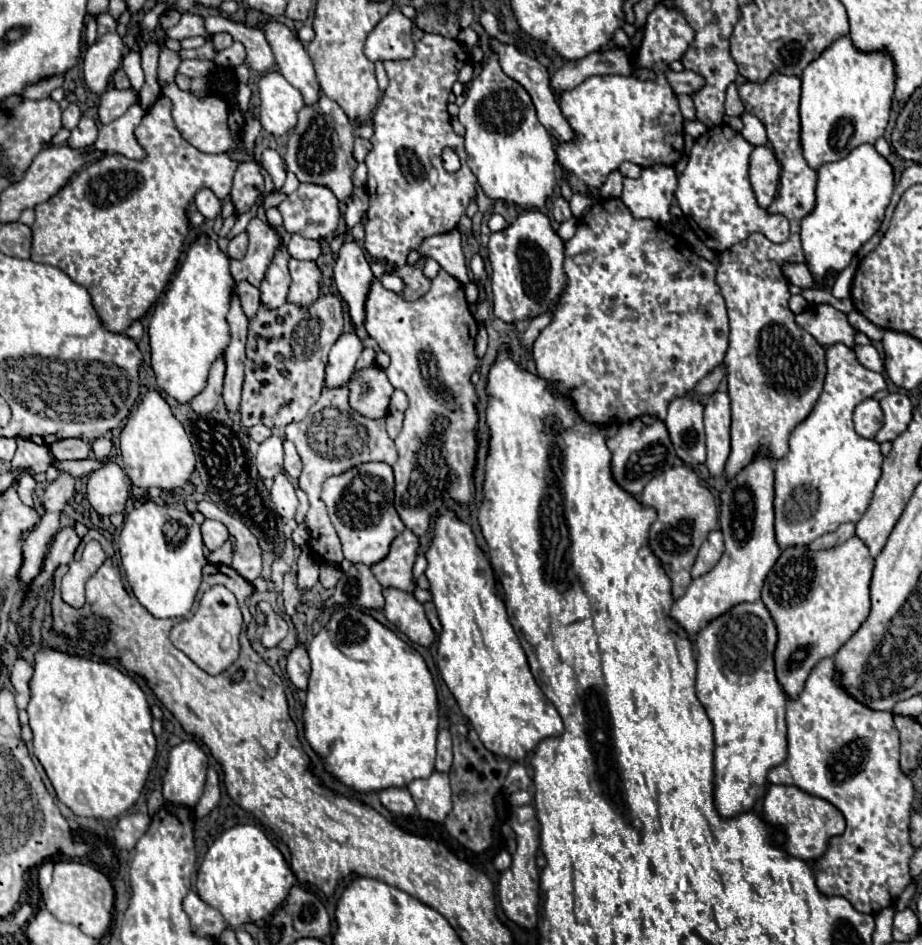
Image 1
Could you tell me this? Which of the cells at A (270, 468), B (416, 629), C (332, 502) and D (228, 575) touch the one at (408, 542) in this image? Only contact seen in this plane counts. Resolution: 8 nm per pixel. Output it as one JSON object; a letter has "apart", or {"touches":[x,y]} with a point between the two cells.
{"A":"apart","B":{"touches":[399,589]},"C":{"touches":[389,548]},"D":"apart"}

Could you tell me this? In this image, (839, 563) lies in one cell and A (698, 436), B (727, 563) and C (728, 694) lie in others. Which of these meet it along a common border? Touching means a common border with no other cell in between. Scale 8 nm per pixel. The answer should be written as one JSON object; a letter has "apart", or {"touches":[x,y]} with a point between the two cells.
{"A":"apart","B":{"touches":[767,574]},"C":{"touches":[774,648]}}

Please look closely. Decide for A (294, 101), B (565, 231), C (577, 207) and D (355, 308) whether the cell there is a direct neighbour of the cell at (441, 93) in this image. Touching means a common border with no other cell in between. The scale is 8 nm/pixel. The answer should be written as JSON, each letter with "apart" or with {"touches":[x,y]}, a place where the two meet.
{"A":"apart","B":"apart","C":"apart","D":{"touches":[365,251]}}

